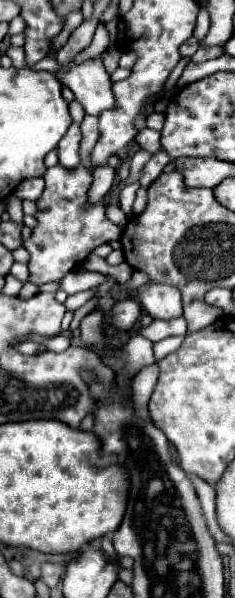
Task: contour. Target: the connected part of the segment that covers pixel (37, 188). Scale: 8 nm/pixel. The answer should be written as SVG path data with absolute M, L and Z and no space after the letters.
M34 177L34 179L24 179L18 187L16 187L16 197L18 199L32 199L36 201L36 197L40 197L44 191L44 177Z

